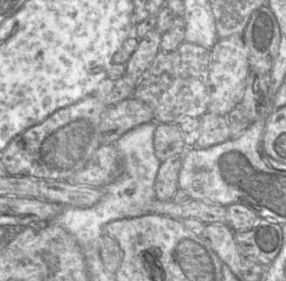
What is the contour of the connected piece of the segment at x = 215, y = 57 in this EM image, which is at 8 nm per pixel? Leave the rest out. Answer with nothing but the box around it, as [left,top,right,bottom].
[207,35,250,116]

